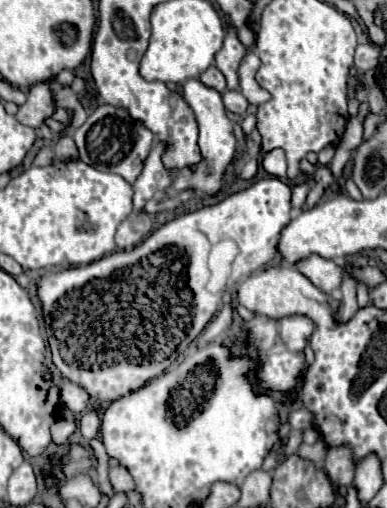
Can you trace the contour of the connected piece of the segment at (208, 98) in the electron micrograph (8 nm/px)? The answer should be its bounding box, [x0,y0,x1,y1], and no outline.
[171,78,237,196]

